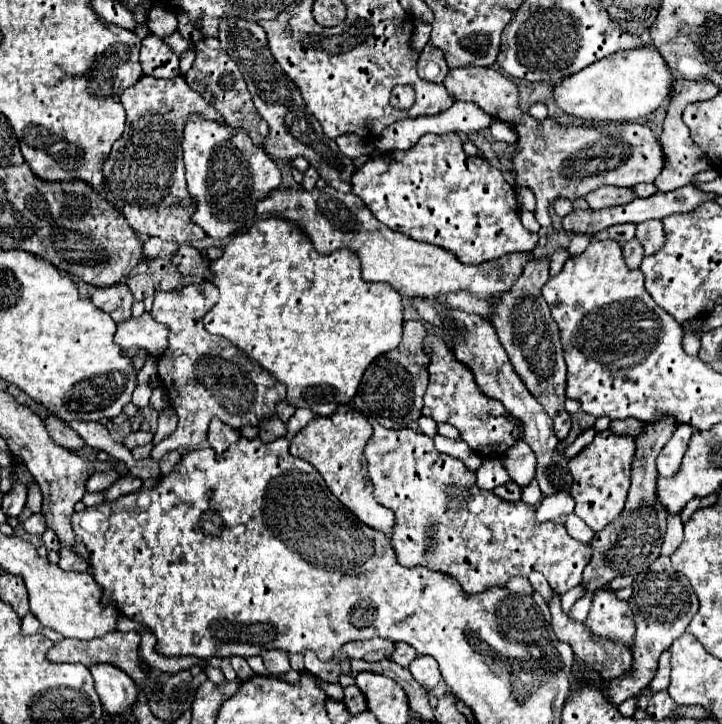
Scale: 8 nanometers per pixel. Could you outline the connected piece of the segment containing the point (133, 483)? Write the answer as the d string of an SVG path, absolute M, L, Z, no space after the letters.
M129 475L121 477L107 490L104 491L105 502L111 502L111 500L116 500L122 495L138 491L142 485L143 481L138 477Z

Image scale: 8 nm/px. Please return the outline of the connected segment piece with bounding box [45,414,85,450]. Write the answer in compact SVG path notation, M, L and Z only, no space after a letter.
M49 414L49 418L45 420L45 426L49 430L49 436L61 444L63 448L69 448L69 450L79 450L83 448L83 440L79 438L79 434L75 430L71 430L63 420L57 420L57 416Z

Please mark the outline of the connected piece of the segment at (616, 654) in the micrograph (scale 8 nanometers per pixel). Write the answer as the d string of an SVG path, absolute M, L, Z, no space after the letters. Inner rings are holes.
M561 594L551 596L549 610L551 610L551 626L557 634L557 638L571 644L573 654L579 662L583 662L583 664L591 666L593 670L597 670L605 680L619 678L619 676L623 676L631 670L631 650L627 646L621 646L621 642L605 642L605 638L593 638L593 634L589 634L589 630L585 630L585 622L577 622L577 620L569 618L567 612L563 612Z

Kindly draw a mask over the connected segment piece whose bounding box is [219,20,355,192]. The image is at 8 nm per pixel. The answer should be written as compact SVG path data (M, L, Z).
M225 20L221 22L219 42L221 48L237 62L257 112L269 124L269 134L263 142L263 150L271 158L279 158L279 160L293 160L295 156L303 156L329 186L333 186L339 192L351 192L351 178L355 174L353 160L341 154L335 140L327 138L317 118L305 110L305 102L297 86L289 80L289 76L281 70L281 66L273 58L265 30L255 22Z

